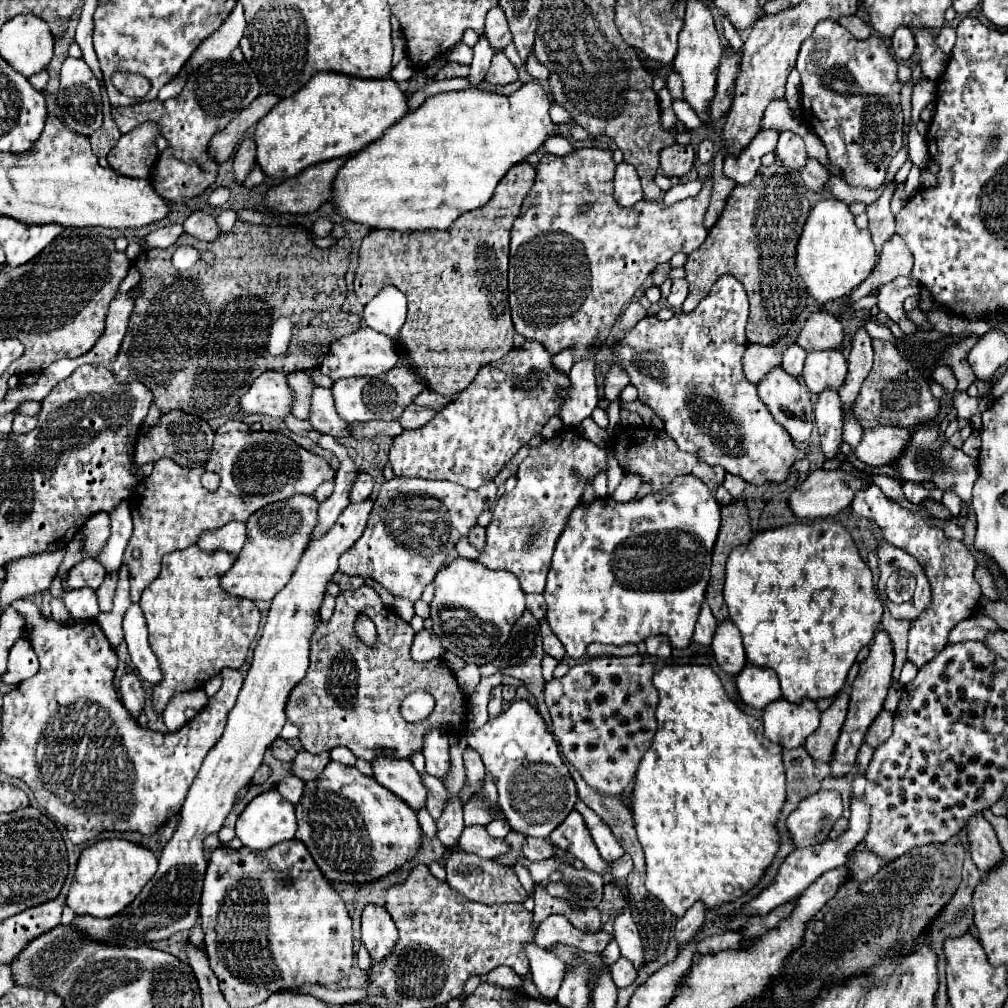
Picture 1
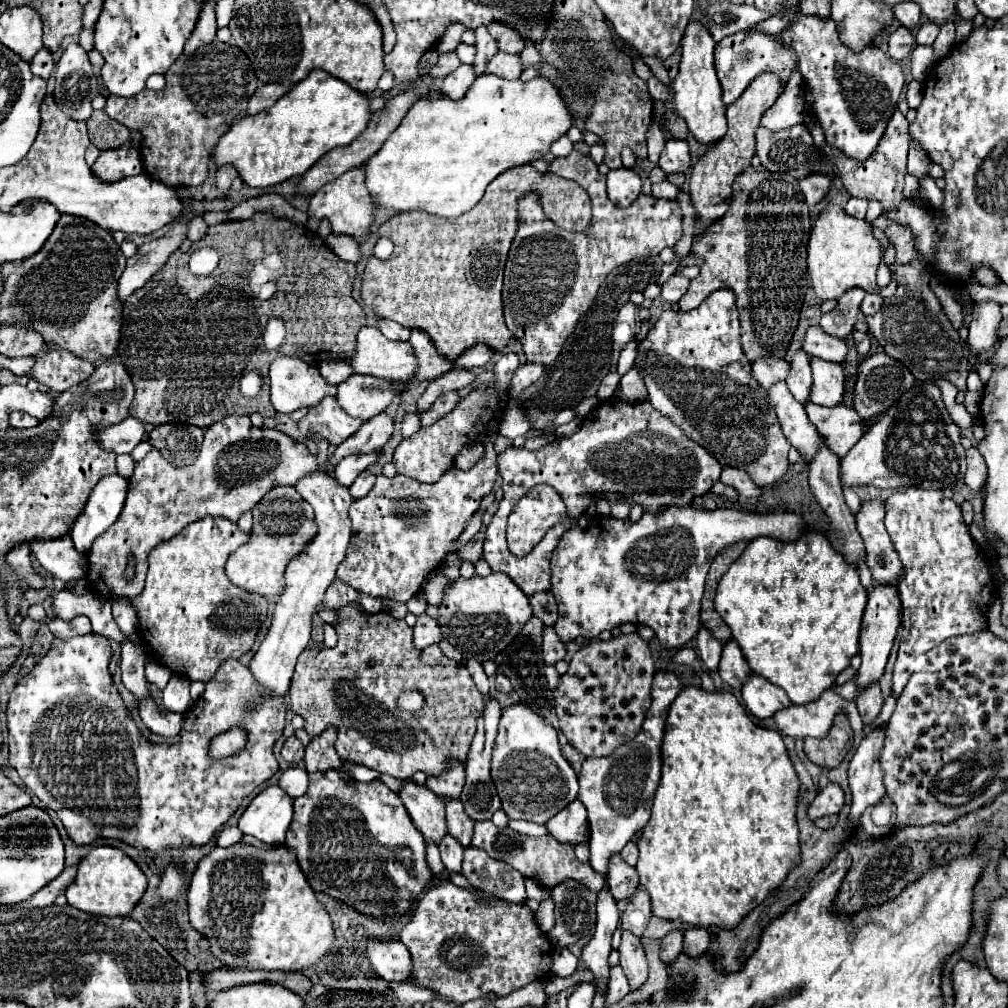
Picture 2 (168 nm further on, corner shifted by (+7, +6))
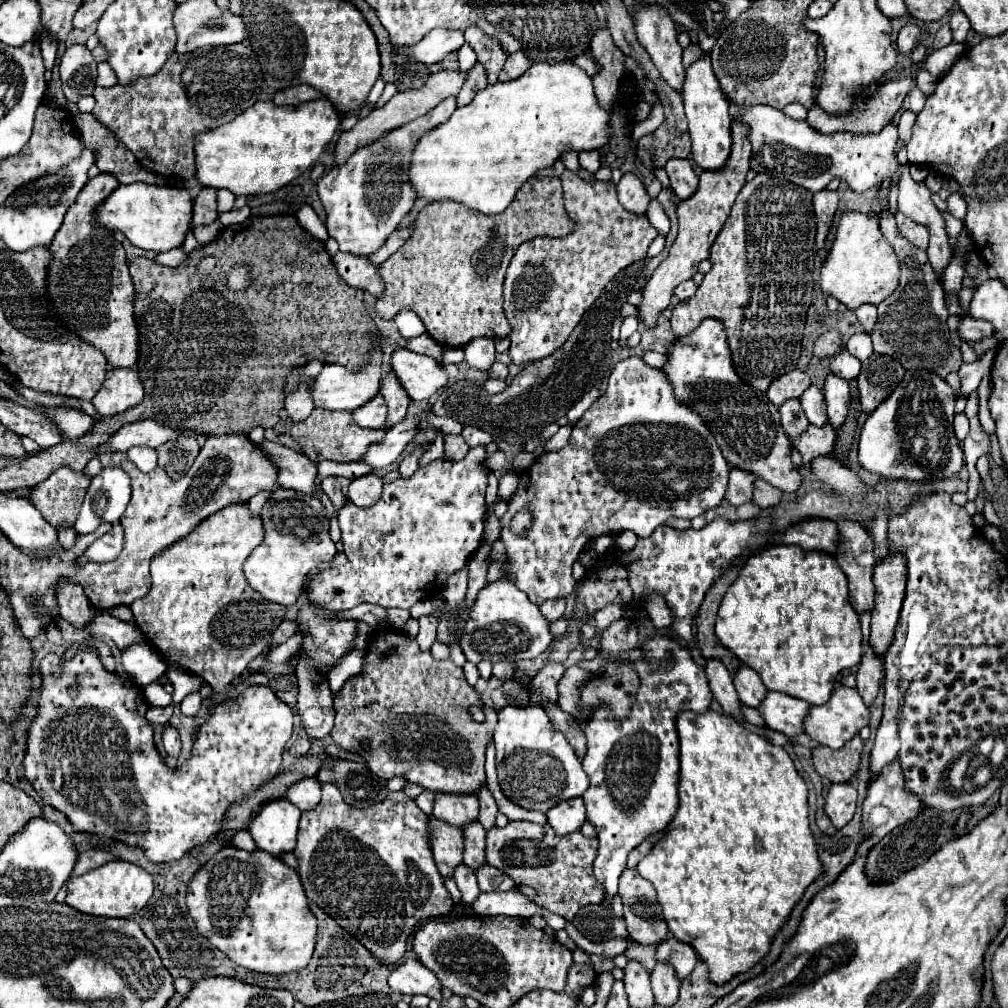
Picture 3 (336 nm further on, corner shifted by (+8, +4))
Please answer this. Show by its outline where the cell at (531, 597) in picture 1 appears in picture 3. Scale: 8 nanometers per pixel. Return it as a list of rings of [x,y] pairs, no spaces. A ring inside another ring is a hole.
[[[565,599],[545,601],[545,603],[539,605],[539,609],[541,609],[541,613],[543,613],[543,617],[547,621],[557,621],[563,615],[563,611],[565,611]]]

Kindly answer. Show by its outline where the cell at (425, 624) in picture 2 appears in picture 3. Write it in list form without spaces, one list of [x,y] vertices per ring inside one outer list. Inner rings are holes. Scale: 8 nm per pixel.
[[[433,615],[419,617],[419,633],[415,639],[417,639],[421,651],[427,651],[433,645],[435,637],[437,637],[437,619]]]

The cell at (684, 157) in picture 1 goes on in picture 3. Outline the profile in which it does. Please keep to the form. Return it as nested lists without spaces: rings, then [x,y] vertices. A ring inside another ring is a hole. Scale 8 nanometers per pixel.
[[[669,159],[665,165],[665,171],[669,175],[671,187],[675,189],[679,199],[687,199],[691,197],[691,193],[697,189],[697,175],[691,167],[689,159]]]

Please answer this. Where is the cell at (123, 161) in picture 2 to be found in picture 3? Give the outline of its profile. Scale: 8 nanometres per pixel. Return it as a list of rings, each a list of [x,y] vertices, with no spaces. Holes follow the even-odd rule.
[[[99,173],[79,191],[77,201],[69,207],[61,229],[49,245],[53,257],[47,269],[47,295],[59,321],[85,343],[101,349],[111,367],[133,367],[137,361],[137,327],[133,319],[135,291],[125,249],[121,243],[113,241],[109,229],[93,221],[93,207],[117,187],[117,177]]]

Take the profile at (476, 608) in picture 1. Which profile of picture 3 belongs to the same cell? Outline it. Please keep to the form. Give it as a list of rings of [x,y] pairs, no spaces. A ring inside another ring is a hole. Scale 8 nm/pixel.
[[[499,579],[485,585],[473,607],[469,609],[469,619],[465,621],[465,633],[461,635],[461,649],[471,663],[481,661],[523,661],[533,659],[543,653],[553,641],[549,633],[547,619],[539,613],[539,607],[529,601],[529,597],[515,587],[513,581]]]

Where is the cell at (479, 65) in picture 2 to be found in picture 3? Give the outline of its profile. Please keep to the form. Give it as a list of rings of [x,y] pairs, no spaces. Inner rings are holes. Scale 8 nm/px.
[[[477,61],[477,65],[473,65],[473,69],[467,73],[465,85],[457,95],[457,105],[467,105],[473,99],[473,95],[485,87],[487,87],[487,73],[485,73],[485,67]]]

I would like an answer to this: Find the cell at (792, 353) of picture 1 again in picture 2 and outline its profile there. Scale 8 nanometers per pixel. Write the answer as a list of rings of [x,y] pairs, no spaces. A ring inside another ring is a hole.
[[[798,351],[790,363],[790,379],[786,379],[786,385],[794,393],[794,397],[800,403],[810,401],[810,389],[812,389],[812,371],[810,361],[804,351]]]

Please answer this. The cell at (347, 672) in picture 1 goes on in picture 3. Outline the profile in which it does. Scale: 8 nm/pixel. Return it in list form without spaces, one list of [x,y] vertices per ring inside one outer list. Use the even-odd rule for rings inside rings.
[[[383,629],[375,633],[373,641],[365,653],[363,673],[345,681],[343,689],[333,695],[335,705],[335,725],[329,733],[333,743],[339,749],[357,749],[361,737],[373,741],[373,753],[361,753],[369,769],[381,779],[403,777],[409,783],[419,783],[429,791],[443,793],[475,793],[485,781],[485,749],[493,739],[497,725],[497,711],[485,707],[481,695],[467,683],[463,669],[457,667],[451,659],[437,661],[431,651],[419,649],[417,641],[397,629]],[[469,707],[479,707],[485,713],[485,719],[479,723],[471,717]]]

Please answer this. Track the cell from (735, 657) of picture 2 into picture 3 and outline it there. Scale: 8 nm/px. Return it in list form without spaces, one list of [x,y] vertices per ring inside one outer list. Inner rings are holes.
[[[741,665],[741,669],[733,675],[733,685],[737,689],[739,699],[749,707],[759,707],[767,693],[765,685],[761,683],[761,677],[747,665]]]

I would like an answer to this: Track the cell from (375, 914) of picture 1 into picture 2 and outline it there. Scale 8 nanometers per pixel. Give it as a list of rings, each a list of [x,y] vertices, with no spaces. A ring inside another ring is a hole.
[[[368,941],[368,947],[370,963],[382,979],[402,983],[414,975],[410,951],[400,941]]]

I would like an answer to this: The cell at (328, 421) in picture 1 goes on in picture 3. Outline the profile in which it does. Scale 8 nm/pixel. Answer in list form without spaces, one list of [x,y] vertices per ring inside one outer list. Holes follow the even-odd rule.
[[[313,409],[313,413],[299,423],[293,423],[291,427],[293,439],[299,443],[303,453],[313,461],[319,463],[323,459],[333,459],[341,463],[359,461],[361,455],[367,451],[371,443],[377,443],[383,439],[383,429],[361,429],[353,419],[349,411],[327,411],[327,409]]]

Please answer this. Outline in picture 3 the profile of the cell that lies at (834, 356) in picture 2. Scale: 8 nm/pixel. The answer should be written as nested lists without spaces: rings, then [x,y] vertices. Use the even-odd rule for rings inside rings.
[[[841,351],[829,359],[829,369],[837,377],[855,379],[861,371],[861,361],[857,361],[857,357],[853,357],[849,351]]]

